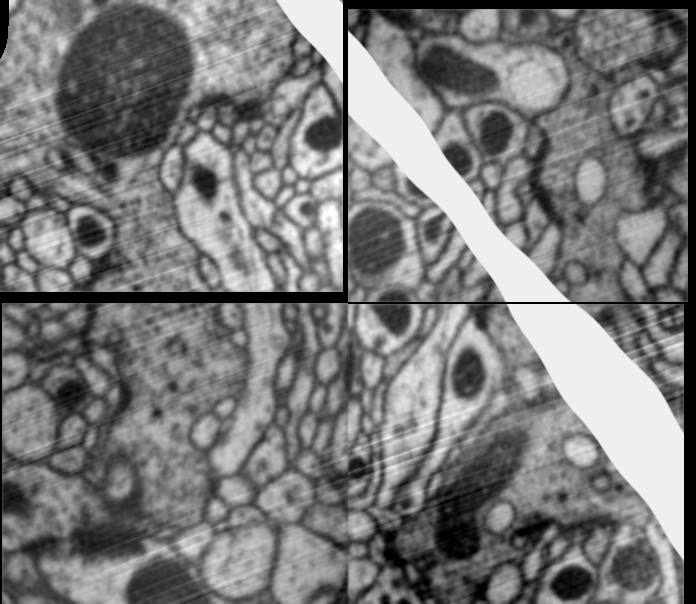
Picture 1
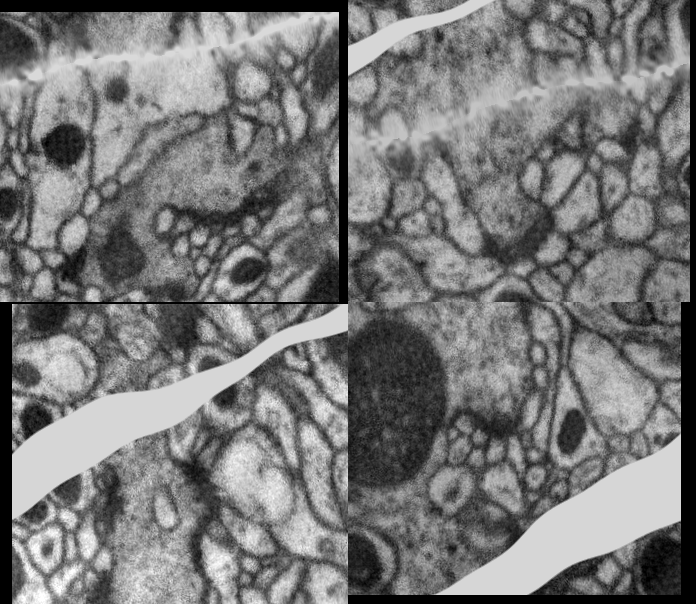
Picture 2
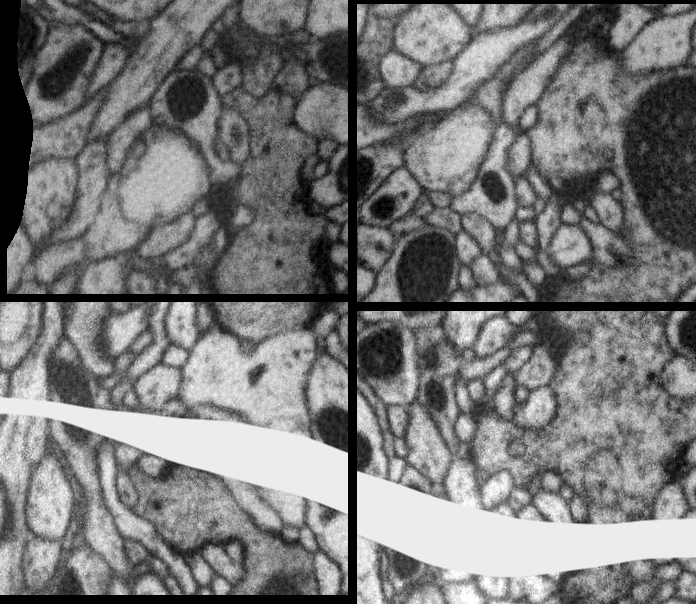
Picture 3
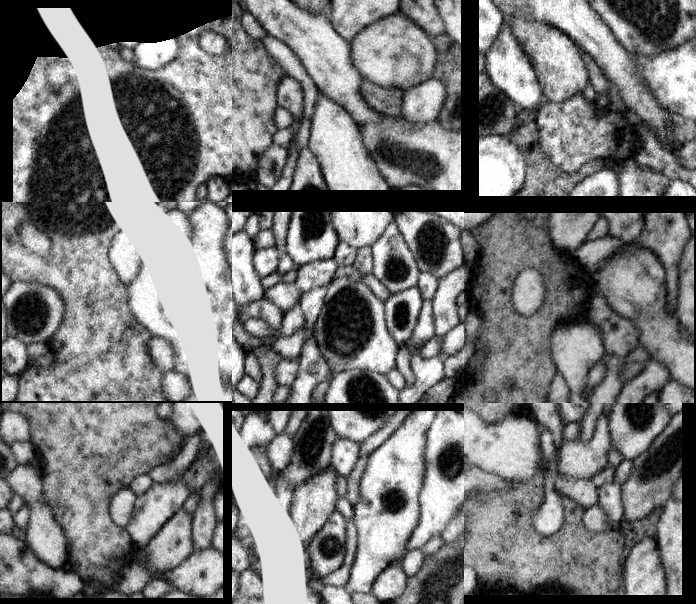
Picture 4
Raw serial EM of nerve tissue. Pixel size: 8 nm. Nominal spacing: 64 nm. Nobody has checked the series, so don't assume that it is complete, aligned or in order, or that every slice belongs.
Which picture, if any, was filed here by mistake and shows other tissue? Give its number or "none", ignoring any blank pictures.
none

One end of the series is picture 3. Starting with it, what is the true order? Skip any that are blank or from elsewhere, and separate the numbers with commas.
3, 2, 4, 1

